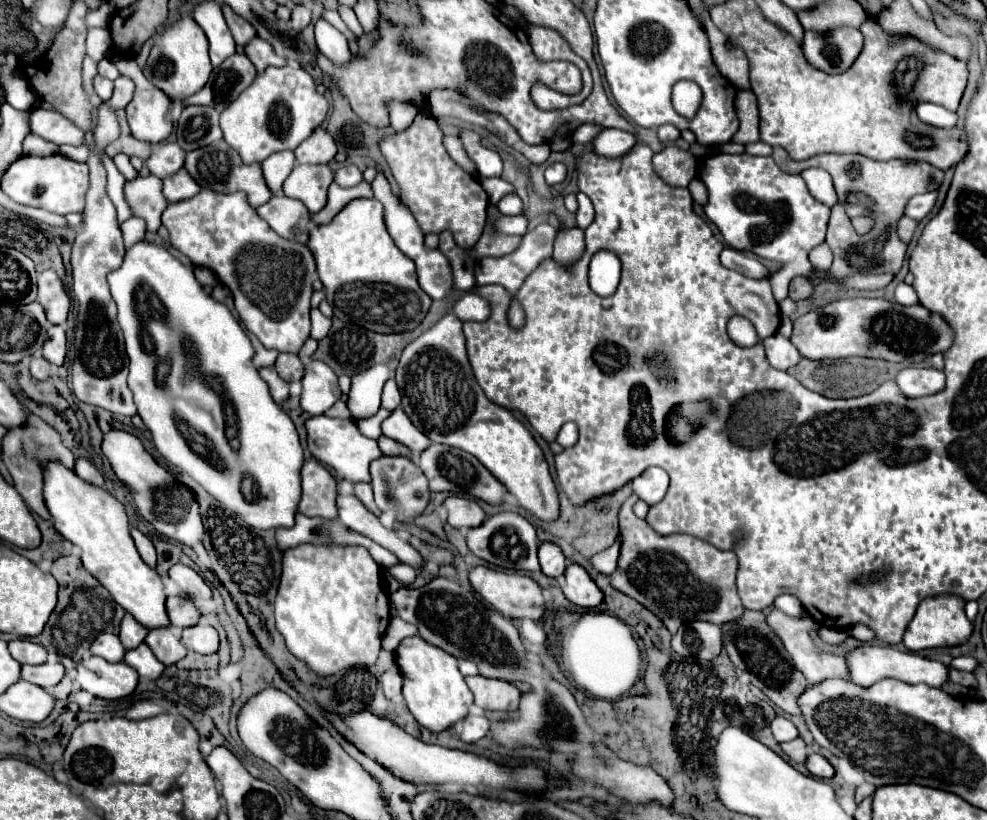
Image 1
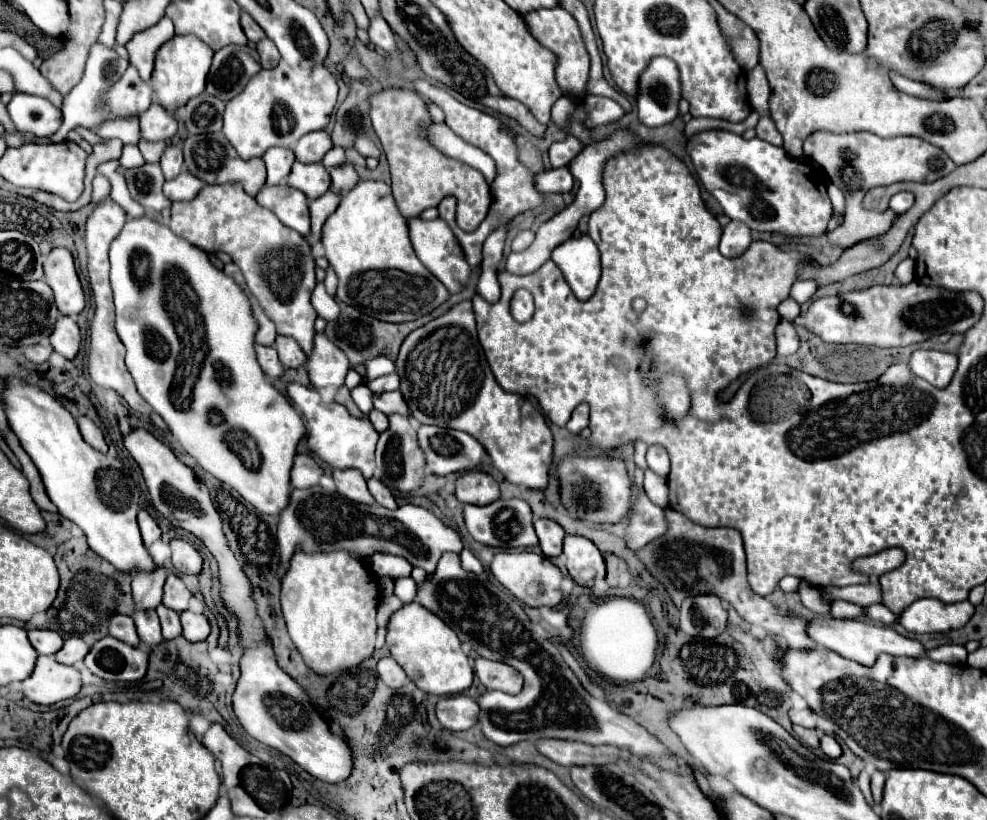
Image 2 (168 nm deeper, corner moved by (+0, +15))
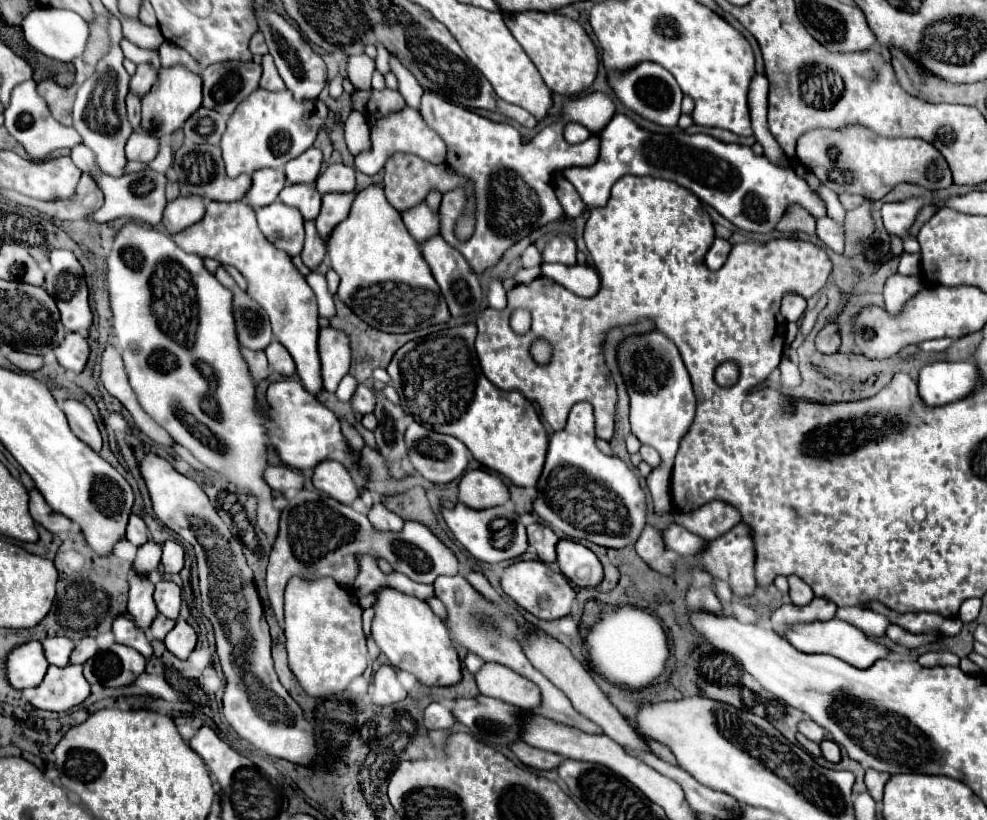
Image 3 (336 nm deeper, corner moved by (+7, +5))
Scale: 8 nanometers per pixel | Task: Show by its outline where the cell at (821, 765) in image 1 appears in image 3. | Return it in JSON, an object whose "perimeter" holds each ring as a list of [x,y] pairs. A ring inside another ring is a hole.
{"perimeter":[[[826,739],[826,741],[820,743],[820,747],[822,747],[822,755],[824,755],[828,761],[832,761],[832,763],[838,763],[838,761],[840,761],[840,747],[838,747],[834,741]]]}

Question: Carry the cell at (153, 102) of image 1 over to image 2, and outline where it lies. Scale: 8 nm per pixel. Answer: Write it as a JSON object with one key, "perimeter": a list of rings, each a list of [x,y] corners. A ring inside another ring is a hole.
{"perimeter":[[[153,101],[153,105],[139,115],[139,125],[141,125],[141,137],[149,139],[149,141],[167,141],[177,133],[177,121],[175,117],[161,109],[161,105],[157,105]]]}

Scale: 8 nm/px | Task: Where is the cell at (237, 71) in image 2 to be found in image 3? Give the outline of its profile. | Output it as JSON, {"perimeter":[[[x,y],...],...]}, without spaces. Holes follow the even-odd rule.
{"perimeter":[[[224,61],[214,63],[202,71],[204,107],[218,111],[222,117],[230,117],[238,103],[258,89],[262,67],[254,61]]]}

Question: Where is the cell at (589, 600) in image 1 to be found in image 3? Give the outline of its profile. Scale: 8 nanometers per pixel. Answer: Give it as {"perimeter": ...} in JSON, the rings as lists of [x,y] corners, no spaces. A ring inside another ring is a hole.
{"perimeter":[[[562,539],[556,547],[558,567],[560,571],[578,585],[592,585],[596,587],[602,581],[602,563],[598,557],[584,545],[574,543],[570,539]],[[586,569],[586,577],[580,577],[578,571]]]}

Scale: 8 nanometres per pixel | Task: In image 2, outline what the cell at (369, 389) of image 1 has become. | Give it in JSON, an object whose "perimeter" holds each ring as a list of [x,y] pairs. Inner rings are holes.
{"perimeter":[[[375,357],[375,359],[365,361],[365,369],[367,369],[367,373],[363,375],[363,383],[369,383],[369,381],[373,381],[385,373],[393,373],[395,363],[387,357]]]}

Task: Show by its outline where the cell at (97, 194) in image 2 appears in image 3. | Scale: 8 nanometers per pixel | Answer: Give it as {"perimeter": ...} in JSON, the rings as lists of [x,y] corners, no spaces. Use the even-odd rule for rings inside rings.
{"perimeter":[[[114,15],[110,17],[110,37],[112,37],[110,53],[98,63],[96,73],[90,79],[86,79],[84,85],[76,93],[72,127],[82,135],[84,145],[90,147],[98,155],[98,167],[106,174],[119,177],[124,174],[124,168],[128,163],[125,145],[134,129],[126,117],[124,99],[130,91],[130,75],[126,73],[126,69],[122,65],[124,55],[118,45],[122,39],[122,31],[120,31],[120,21]],[[122,123],[126,123],[126,125],[122,125]]]}

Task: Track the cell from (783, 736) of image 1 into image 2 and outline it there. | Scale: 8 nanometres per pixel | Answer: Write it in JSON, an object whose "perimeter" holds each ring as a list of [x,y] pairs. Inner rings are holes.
{"perimeter":[[[811,709],[803,711],[789,711],[789,719],[793,725],[803,725],[803,727],[815,727],[817,725],[817,715]]]}

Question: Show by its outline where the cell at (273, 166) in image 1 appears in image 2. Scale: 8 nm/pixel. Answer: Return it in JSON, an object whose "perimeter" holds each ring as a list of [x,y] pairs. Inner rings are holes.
{"perimeter":[[[273,147],[273,149],[267,149],[267,153],[263,155],[263,161],[267,165],[267,185],[279,185],[289,175],[295,155],[291,149]]]}

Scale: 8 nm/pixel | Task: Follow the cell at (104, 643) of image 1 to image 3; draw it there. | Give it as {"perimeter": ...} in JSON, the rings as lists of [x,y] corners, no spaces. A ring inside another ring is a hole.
{"perimeter":[[[118,617],[112,625],[112,631],[116,635],[116,643],[122,645],[130,645],[136,651],[140,651],[144,657],[152,657],[154,649],[150,643],[150,637],[146,635],[146,631],[142,631],[132,619],[128,617]]]}

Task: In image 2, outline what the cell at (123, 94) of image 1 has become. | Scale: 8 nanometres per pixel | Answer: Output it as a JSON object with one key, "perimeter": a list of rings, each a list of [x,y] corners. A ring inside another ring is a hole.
{"perimeter":[[[163,17],[157,25],[149,27],[143,33],[137,33],[135,39],[131,39],[125,45],[125,49],[129,51],[129,63],[139,69],[143,81],[149,81],[149,77],[151,77],[155,51],[159,49],[161,43],[169,41],[173,35],[175,35],[173,21],[169,21],[169,17]]]}

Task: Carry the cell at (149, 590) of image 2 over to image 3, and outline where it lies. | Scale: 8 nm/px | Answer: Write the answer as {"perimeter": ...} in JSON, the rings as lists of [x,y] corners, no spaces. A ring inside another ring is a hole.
{"perimeter":[[[148,541],[138,549],[136,561],[134,561],[134,569],[140,575],[154,575],[154,571],[160,565],[160,555],[162,555],[162,545],[156,541]]]}

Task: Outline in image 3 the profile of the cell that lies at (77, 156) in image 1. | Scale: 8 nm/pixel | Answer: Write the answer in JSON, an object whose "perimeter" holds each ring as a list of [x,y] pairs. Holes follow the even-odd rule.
{"perimeter":[[[86,145],[74,147],[70,157],[84,173],[92,175],[92,179],[98,183],[98,187],[104,193],[104,205],[98,211],[86,215],[88,221],[108,223],[108,221],[118,219],[118,217],[142,221],[142,223],[148,223],[148,225],[158,225],[162,221],[162,211],[166,207],[166,195],[164,195],[164,191],[166,191],[166,175],[162,175],[158,171],[152,171],[152,169],[144,169],[144,171],[138,171],[138,173],[128,173],[128,175],[122,175],[122,177],[106,175],[106,173],[98,171],[98,165],[94,161],[94,153]]]}

